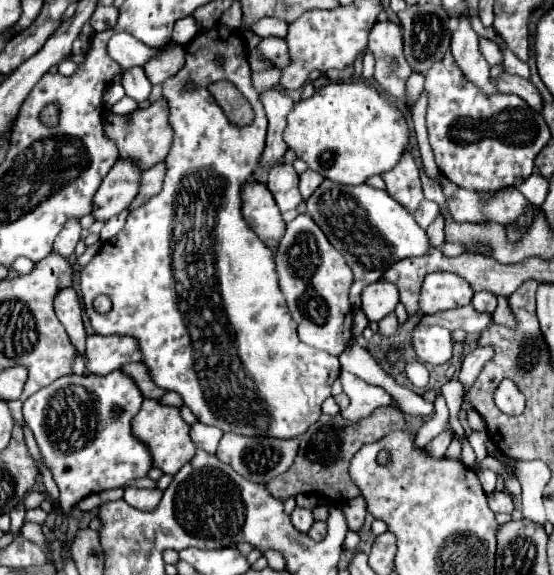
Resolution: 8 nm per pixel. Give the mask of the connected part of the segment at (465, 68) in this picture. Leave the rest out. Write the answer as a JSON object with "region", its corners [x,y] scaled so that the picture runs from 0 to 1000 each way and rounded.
{"region":[[[830,28],[827,31],[827,49],[816,56],[816,97],[827,108],[827,115],[834,118],[834,125],[841,129],[841,136],[848,143],[856,143],[874,163],[892,163],[899,160],[899,153],[888,146],[884,136],[884,115],[874,104],[874,97],[866,94],[863,83],[863,59],[852,52],[848,45],[848,31],[845,28]]]}

